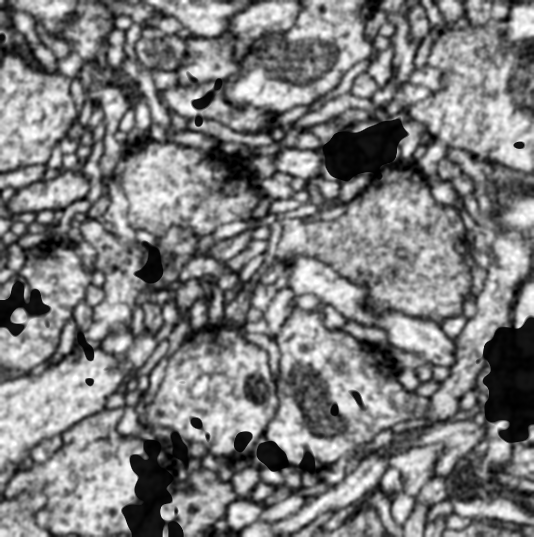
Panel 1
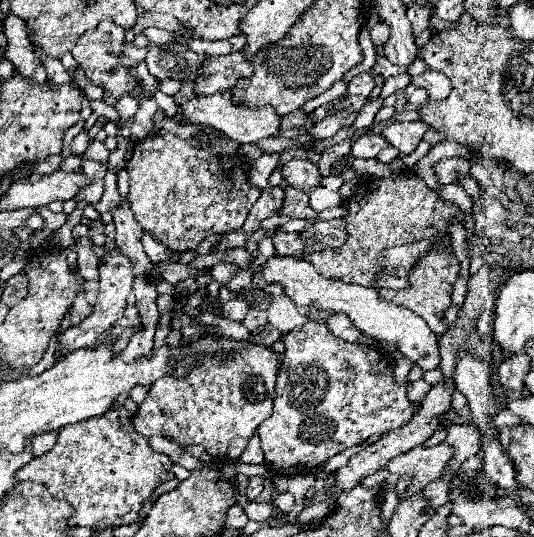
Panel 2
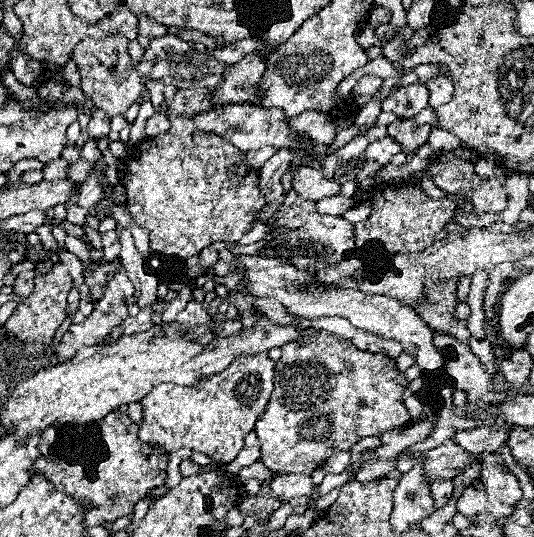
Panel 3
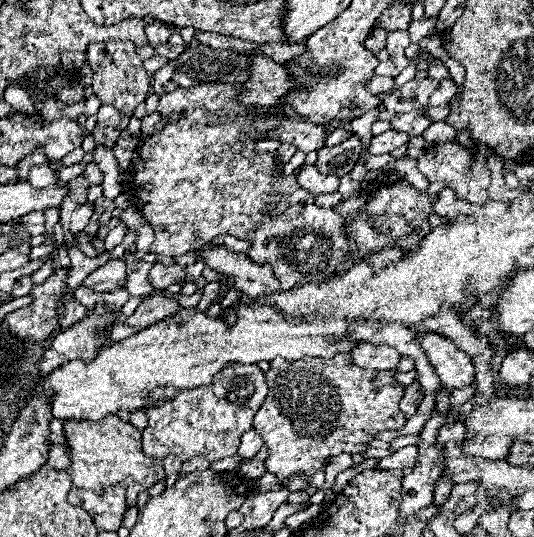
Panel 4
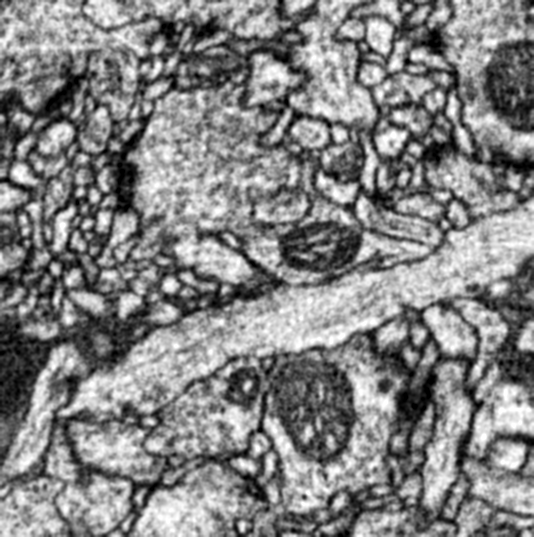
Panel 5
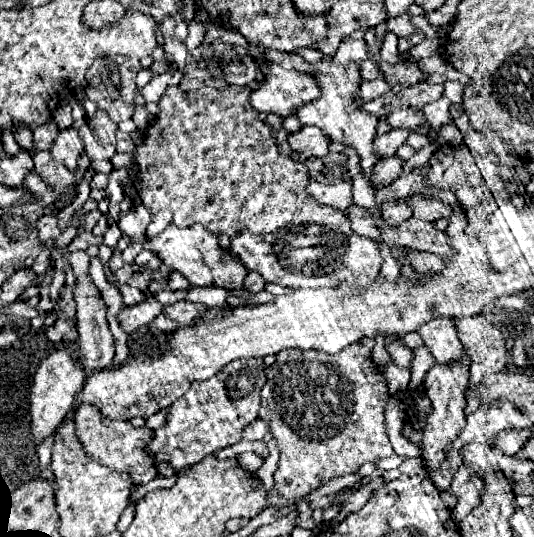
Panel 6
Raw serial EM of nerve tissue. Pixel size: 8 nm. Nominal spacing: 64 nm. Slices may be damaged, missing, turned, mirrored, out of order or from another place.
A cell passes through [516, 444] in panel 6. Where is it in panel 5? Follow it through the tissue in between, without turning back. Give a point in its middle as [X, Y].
[511, 457]

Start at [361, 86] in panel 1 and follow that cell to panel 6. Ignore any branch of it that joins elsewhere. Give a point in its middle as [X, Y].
[376, 88]

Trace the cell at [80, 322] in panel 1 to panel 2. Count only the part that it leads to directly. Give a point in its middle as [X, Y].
[81, 310]

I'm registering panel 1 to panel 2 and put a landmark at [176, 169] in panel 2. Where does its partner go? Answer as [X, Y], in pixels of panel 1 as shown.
[172, 168]

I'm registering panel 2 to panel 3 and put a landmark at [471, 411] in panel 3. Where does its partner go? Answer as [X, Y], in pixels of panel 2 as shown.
[470, 411]

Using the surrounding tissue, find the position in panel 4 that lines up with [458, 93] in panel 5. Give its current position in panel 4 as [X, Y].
[464, 90]

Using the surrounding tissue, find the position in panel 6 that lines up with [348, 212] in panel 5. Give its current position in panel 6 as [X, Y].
[335, 212]

